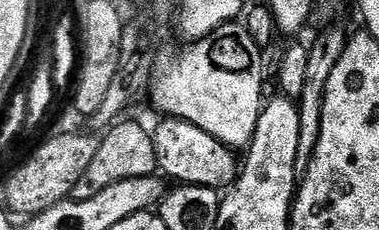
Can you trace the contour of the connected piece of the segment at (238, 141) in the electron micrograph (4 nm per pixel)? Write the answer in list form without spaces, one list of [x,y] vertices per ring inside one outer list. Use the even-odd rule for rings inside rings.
[[[229,22],[216,32],[204,36],[198,42],[183,45],[183,50],[174,58],[174,63],[166,62],[154,70],[148,85],[148,95],[159,110],[159,115],[167,118],[179,118],[185,122],[196,124],[196,128],[204,128],[216,140],[231,148],[249,147],[254,139],[256,124],[262,115],[264,97],[262,98],[262,54],[263,51],[248,36],[245,25]]]

